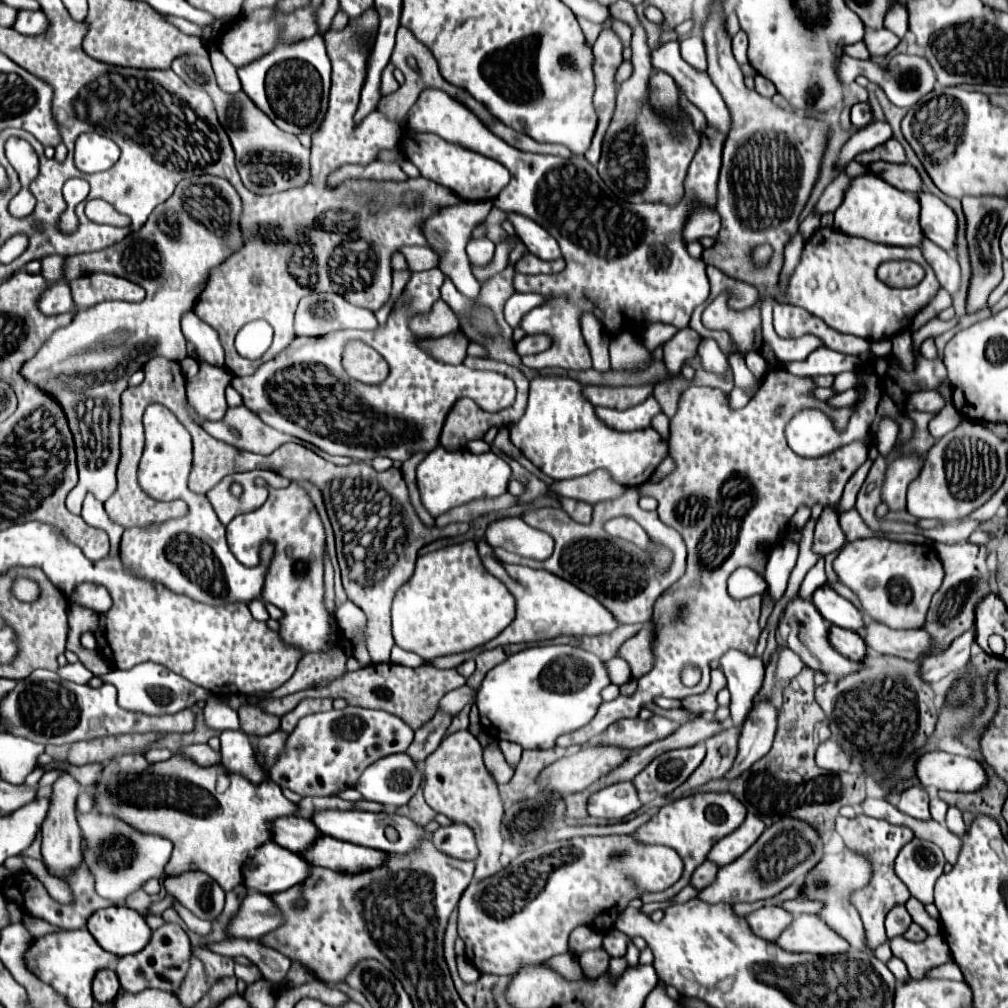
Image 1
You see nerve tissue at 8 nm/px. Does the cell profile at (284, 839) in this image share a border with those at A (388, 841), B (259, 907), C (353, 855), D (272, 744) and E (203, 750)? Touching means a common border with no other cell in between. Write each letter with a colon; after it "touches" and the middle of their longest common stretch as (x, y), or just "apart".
A: touches (315, 825)
B: apart
C: touches (309, 845)
D: apart
E: apart

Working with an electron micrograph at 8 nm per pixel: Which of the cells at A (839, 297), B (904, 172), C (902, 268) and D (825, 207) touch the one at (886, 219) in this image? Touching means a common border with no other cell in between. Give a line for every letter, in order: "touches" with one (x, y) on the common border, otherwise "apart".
A: touches (873, 241)
B: touches (891, 184)
C: apart
D: touches (842, 195)

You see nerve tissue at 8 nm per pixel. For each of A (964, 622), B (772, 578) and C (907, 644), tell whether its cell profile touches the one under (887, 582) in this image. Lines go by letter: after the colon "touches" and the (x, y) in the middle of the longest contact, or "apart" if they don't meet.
A: touches (940, 583)
B: apart
C: touches (891, 626)

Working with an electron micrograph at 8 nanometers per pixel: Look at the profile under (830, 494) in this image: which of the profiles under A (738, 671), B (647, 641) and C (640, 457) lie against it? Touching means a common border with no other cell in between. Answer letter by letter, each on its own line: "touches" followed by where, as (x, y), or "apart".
A: touches (737, 649)
B: touches (652, 651)
C: touches (668, 447)

